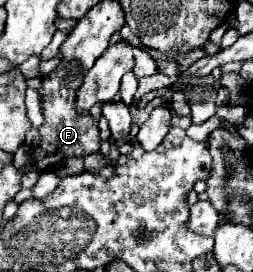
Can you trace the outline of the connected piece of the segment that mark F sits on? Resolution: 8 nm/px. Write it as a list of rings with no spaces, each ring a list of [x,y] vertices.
[[[70,70],[52,72],[52,74],[44,76],[44,80],[42,80],[40,96],[42,96],[42,114],[44,114],[46,122],[40,126],[42,144],[32,150],[28,168],[48,170],[48,168],[54,168],[64,158],[86,156],[86,154],[96,152],[100,148],[100,130],[98,130],[98,124],[92,120],[92,116],[88,112],[80,114],[76,110],[76,104],[74,104],[76,90],[82,84],[82,76],[76,74],[74,78],[68,78],[68,74],[70,74]]]

